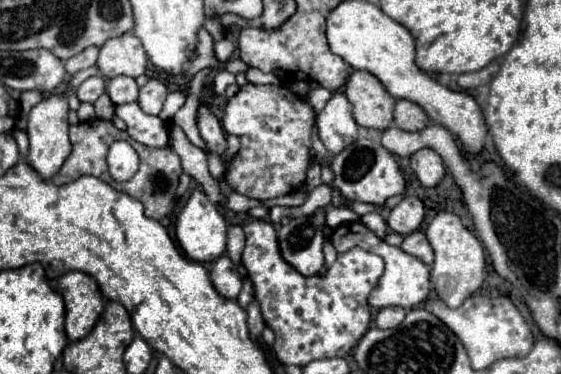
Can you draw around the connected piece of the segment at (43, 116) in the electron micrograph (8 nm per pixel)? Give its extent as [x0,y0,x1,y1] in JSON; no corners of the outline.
[25,66,99,180]

